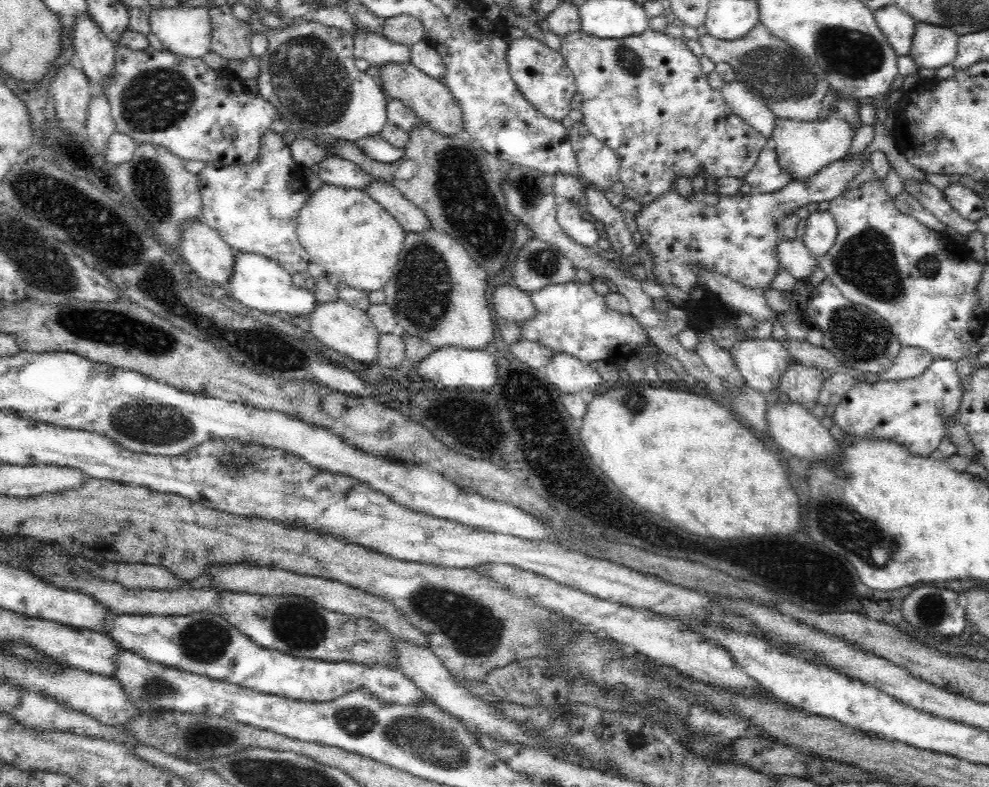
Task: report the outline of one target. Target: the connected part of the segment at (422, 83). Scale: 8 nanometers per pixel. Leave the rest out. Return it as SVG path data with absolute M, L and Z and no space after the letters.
M412 62L410 64L386 64L378 68L380 86L384 88L384 94L390 100L400 100L404 106L412 108L418 122L424 122L434 132L440 132L444 136L458 136L464 134L464 118L462 108L452 96L452 92L444 86L442 80L434 80L420 72Z

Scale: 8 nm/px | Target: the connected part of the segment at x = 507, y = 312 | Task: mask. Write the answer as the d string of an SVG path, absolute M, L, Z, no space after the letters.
M498 286L492 292L492 304L498 312L498 318L504 318L518 326L536 316L536 308L532 304L530 294L516 286Z

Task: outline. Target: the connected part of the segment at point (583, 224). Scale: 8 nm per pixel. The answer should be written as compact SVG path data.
M572 200L558 202L558 226L580 246L596 248L600 240L600 226L584 220L580 216L580 204L572 204Z

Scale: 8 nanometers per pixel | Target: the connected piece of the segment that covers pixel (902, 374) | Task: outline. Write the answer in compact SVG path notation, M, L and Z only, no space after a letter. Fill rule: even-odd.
M906 346L902 348L892 366L886 368L884 372L880 372L880 380L910 380L910 378L918 378L926 372L926 368L934 362L932 354L920 348L912 348Z

